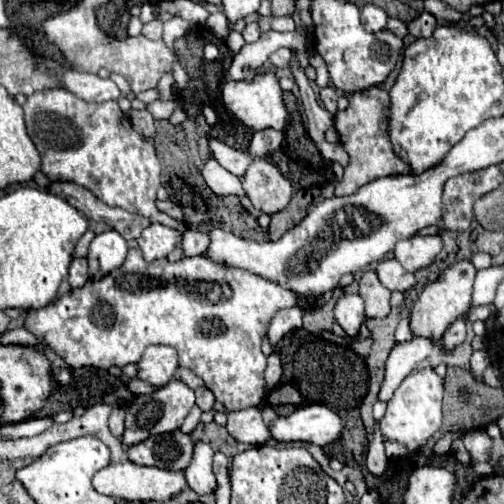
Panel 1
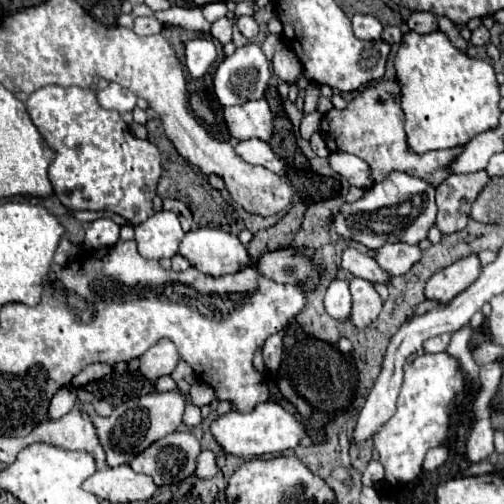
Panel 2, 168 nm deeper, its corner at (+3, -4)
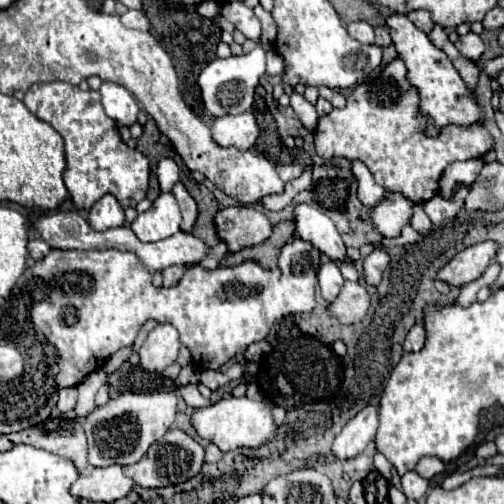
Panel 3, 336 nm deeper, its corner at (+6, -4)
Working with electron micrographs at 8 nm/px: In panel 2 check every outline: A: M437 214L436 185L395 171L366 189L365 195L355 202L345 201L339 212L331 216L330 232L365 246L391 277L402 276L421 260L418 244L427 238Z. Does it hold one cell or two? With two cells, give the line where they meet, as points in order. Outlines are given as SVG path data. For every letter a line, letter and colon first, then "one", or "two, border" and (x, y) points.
A: two, border (417, 245), (404, 241), (388, 242), (375, 253)

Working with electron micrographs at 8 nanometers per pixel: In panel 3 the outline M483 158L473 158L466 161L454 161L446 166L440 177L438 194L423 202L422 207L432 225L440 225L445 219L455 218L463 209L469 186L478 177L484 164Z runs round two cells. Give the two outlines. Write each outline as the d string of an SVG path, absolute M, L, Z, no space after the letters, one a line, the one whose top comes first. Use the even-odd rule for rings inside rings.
M483 158L450 163L440 177L438 194L442 195L442 198L453 199L459 186L471 186L475 182L484 163Z
M461 185L455 190L453 199L442 198L442 195L436 194L429 202L423 202L422 207L432 225L440 225L445 219L455 218L458 211L464 208L463 204L468 193L469 186Z

